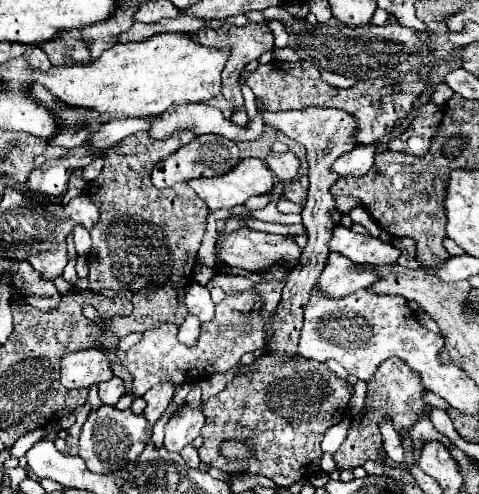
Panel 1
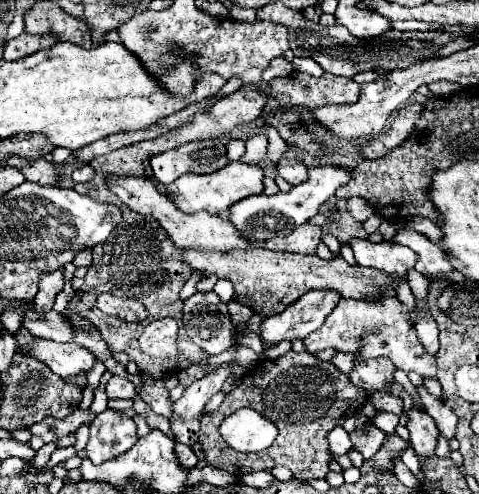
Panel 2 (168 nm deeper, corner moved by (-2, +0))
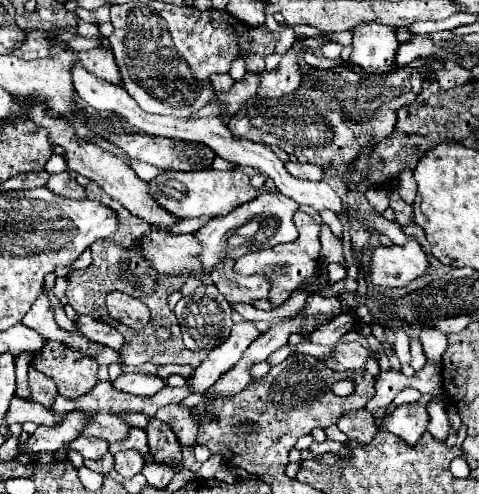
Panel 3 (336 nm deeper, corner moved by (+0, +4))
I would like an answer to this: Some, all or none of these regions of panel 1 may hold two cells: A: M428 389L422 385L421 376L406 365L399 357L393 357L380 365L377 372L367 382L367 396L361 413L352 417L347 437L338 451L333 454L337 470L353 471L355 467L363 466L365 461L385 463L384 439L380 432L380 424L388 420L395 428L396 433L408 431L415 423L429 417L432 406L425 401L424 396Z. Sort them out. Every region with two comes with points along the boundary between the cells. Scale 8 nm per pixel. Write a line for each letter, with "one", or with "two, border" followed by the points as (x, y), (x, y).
A: one

